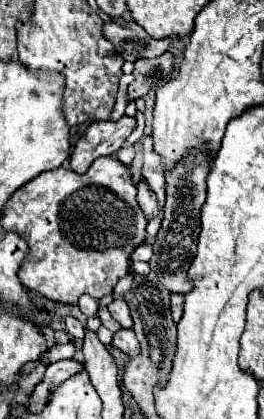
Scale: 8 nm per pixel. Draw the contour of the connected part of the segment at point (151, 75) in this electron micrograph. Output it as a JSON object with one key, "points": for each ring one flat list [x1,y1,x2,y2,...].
{"points":[[163,53,155,59,139,59,135,61,135,83,129,85,129,103,137,101,139,97,145,97,153,87,163,85,165,79,171,77,173,71,173,55]]}

